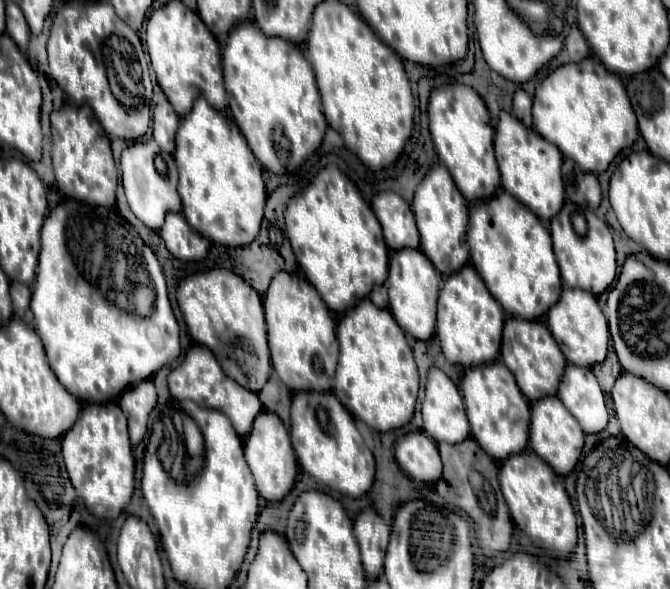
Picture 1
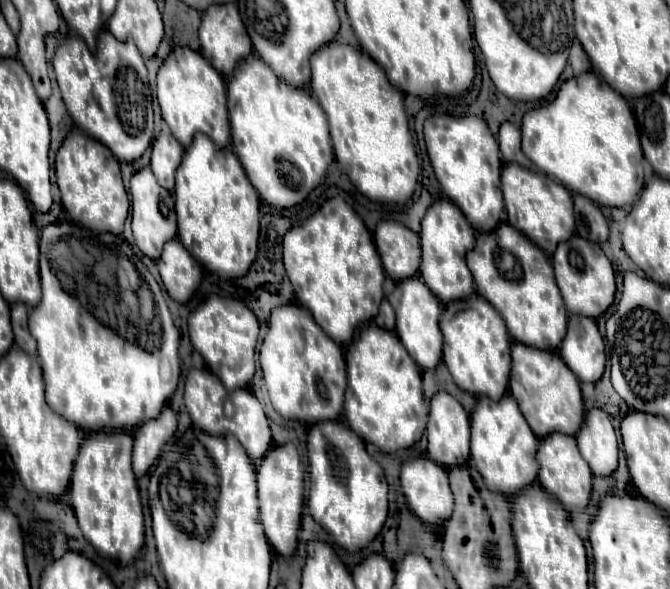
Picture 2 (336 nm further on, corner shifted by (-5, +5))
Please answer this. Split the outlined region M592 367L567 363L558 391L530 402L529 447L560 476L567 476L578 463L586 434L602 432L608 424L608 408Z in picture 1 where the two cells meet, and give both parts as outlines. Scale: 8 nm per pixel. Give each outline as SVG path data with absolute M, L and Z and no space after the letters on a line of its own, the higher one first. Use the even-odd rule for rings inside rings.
M567 363L558 383L557 397L569 408L585 434L602 432L608 424L608 408L592 367Z
M557 394L540 396L530 402L529 447L560 476L567 476L578 463L586 434L575 416Z

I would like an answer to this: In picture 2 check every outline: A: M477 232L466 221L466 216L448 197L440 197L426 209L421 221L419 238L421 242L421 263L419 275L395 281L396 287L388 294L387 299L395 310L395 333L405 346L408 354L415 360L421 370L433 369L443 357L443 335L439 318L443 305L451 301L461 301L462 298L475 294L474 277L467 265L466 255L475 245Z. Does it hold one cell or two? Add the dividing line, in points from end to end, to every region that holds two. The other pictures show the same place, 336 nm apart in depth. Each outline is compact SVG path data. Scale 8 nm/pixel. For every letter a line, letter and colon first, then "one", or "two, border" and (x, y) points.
A: two, border (419, 275), (425, 286), (443, 304)

